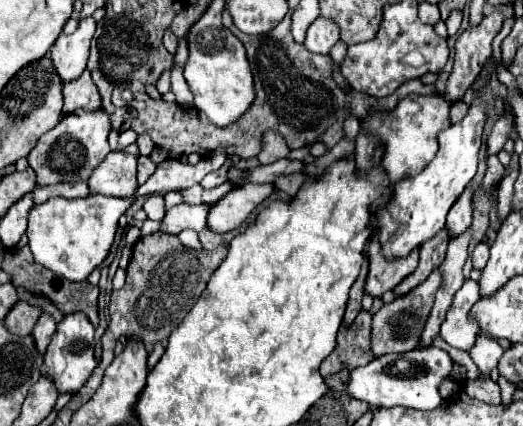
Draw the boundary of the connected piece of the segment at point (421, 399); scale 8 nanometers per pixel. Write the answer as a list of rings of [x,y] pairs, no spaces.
[[[434,346],[414,348],[406,354],[384,354],[365,366],[352,370],[347,391],[354,398],[372,404],[374,408],[404,406],[416,410],[436,410],[444,402],[442,396],[438,394],[438,386],[444,378],[448,378],[450,368],[452,368],[450,356]]]

